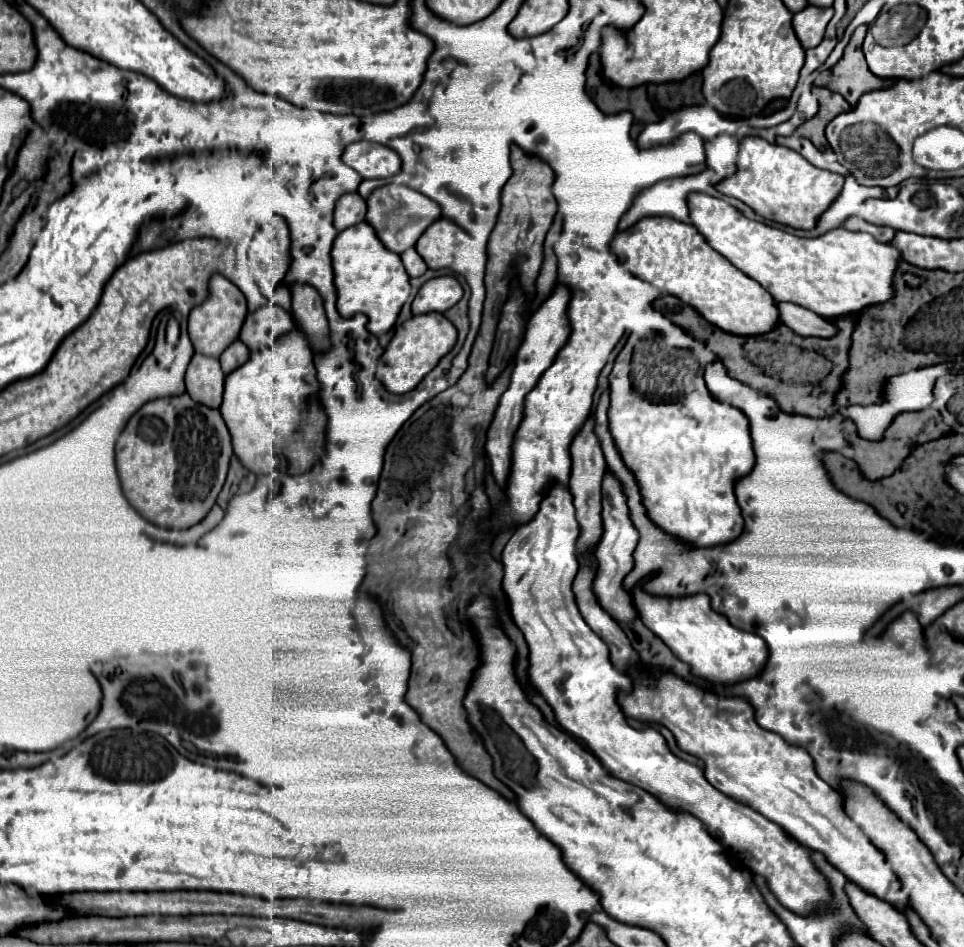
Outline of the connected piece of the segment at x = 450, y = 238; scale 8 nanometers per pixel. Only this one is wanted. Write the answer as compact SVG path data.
M438 218L426 228L426 232L416 242L416 250L424 258L428 268L440 270L452 266L456 244L462 244L460 232L464 230L446 218Z

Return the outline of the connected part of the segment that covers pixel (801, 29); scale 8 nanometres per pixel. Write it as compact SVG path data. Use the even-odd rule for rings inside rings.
M806 6L798 14L794 14L792 24L796 36L804 48L814 48L822 42L826 24L834 16L834 8L820 8L820 6Z

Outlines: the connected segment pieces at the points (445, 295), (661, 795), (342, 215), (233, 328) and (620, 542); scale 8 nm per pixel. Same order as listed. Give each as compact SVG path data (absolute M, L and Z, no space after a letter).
M454 276L430 278L422 284L418 296L412 302L414 314L426 312L446 312L462 298L462 286Z
M556 484L544 496L540 510L532 518L532 522L518 526L502 552L502 564L504 564L502 590L508 596L512 620L520 628L520 632L524 634L524 638L528 642L528 650L530 650L528 678L530 678L530 684L536 688L536 692L540 696L544 696L544 700L548 702L548 706L554 712L558 726L562 726L572 736L584 740L586 746L594 752L594 756L602 762L602 766L612 776L628 782L628 784L636 784L638 788L644 788L646 792L656 796L670 810L676 810L676 812L682 810L682 812L696 816L706 826L710 836L714 836L732 858L736 858L752 874L758 874L768 882L768 888L774 892L774 896L780 900L780 904L784 904L786 908L790 908L798 914L808 914L814 908L814 904L830 898L828 882L814 868L812 860L808 858L808 852L796 840L790 840L778 824L764 818L760 812L736 802L734 798L726 796L724 792L716 790L704 778L700 768L678 758L668 748L668 744L660 732L656 732L654 728L634 730L626 722L626 716L624 716L620 702L618 702L618 694L632 692L632 680L614 668L614 664L608 656L608 646L604 644L604 640L600 640L600 636L596 636L592 632L592 628L584 622L584 618L580 616L580 610L576 608L572 580L576 578L576 572L578 572L578 560L574 556L574 544L576 544L578 532L580 530L578 530L576 516L574 516L572 494L568 492L568 488Z
M350 192L336 202L336 210L334 210L336 230L342 232L342 230L362 222L364 216L366 216L366 200L358 192Z
M214 274L210 280L210 294L208 298L192 308L190 312L190 320L188 320L188 332L190 332L190 340L194 344L194 350L206 356L220 356L240 334L244 316L246 316L246 298L240 292L240 288L236 284L232 284L226 276L222 274Z
M604 474L604 482L602 482L602 524L604 524L604 534L602 534L602 540L596 548L598 570L596 570L596 580L592 584L592 590L596 592L600 606L612 618L616 618L616 622L634 624L634 620L638 620L638 610L634 606L632 596L628 596L628 592L622 588L622 580L634 566L632 552L638 544L638 532L634 530L634 526L628 518L628 506L626 506L622 488L612 474Z

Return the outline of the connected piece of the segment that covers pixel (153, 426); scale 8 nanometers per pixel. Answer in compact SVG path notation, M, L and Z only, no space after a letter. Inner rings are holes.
M188 394L144 404L116 442L116 468L124 496L142 516L164 528L190 528L214 506L232 458L230 432L220 410L196 404Z

